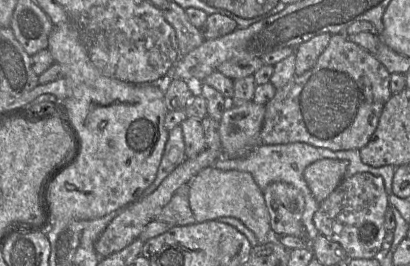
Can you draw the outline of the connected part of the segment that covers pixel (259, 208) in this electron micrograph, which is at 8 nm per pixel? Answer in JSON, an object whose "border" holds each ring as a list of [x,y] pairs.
{"border":[[[213,166],[202,169],[189,183],[189,205],[196,223],[234,217],[254,233],[258,244],[280,237],[275,236],[270,227],[263,191],[248,172],[220,170]]]}

